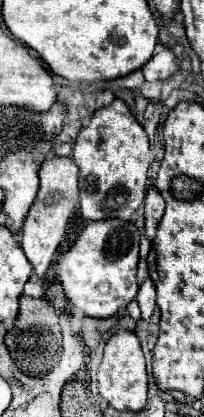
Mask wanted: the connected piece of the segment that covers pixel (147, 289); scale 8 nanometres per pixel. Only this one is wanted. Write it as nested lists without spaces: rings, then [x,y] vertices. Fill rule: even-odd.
[[[147,279],[147,281],[139,287],[137,303],[139,303],[139,309],[141,309],[141,317],[143,317],[145,321],[150,319],[153,309],[155,309],[155,287],[153,287],[153,281],[151,281],[151,279]]]

